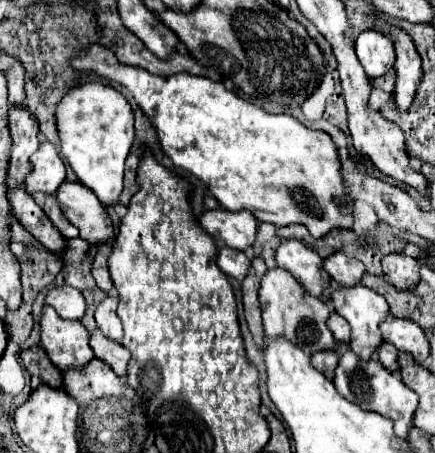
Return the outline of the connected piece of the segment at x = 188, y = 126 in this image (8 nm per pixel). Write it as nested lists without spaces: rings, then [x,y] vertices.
[[[90,44],[88,50],[70,58],[70,68],[80,72],[94,72],[106,80],[114,80],[128,88],[156,128],[162,152],[174,166],[190,172],[206,184],[210,194],[224,210],[248,210],[260,222],[270,222],[276,228],[302,224],[314,238],[326,236],[334,228],[352,228],[352,198],[340,176],[340,162],[336,146],[322,130],[312,130],[290,114],[266,114],[262,108],[238,98],[222,84],[192,74],[156,76],[144,68],[134,68],[118,62],[116,54],[100,44]]]

